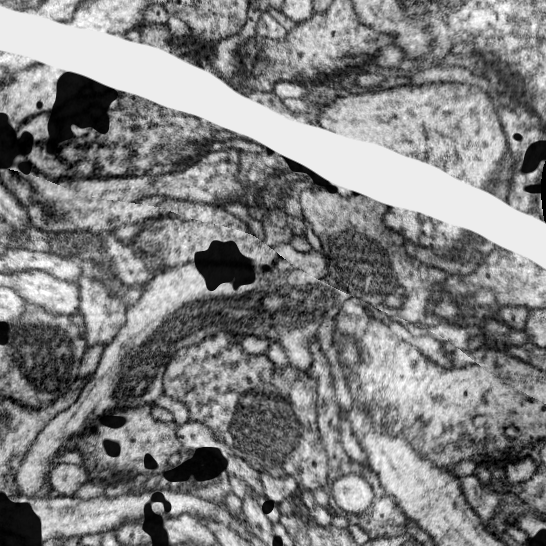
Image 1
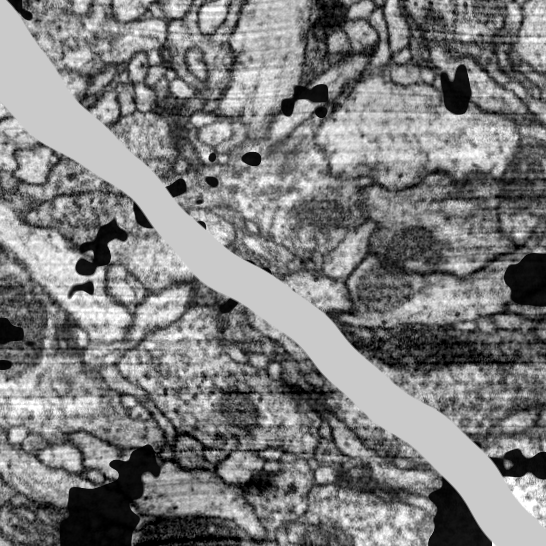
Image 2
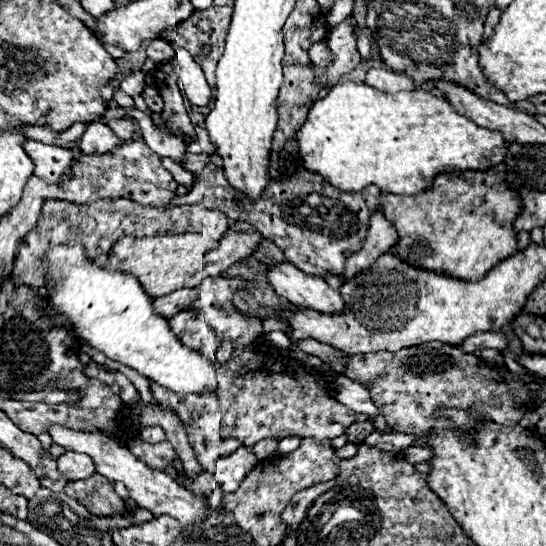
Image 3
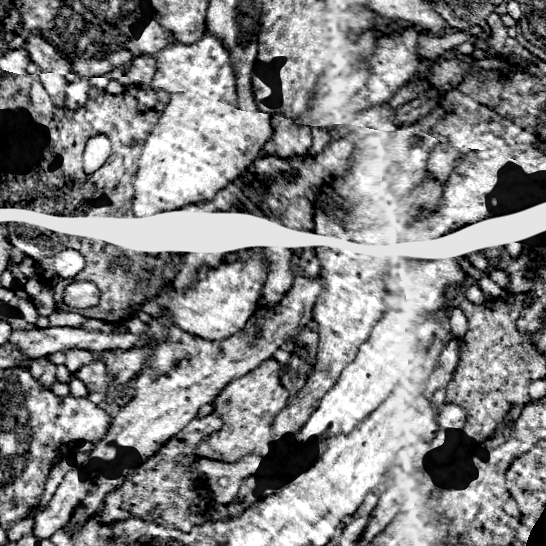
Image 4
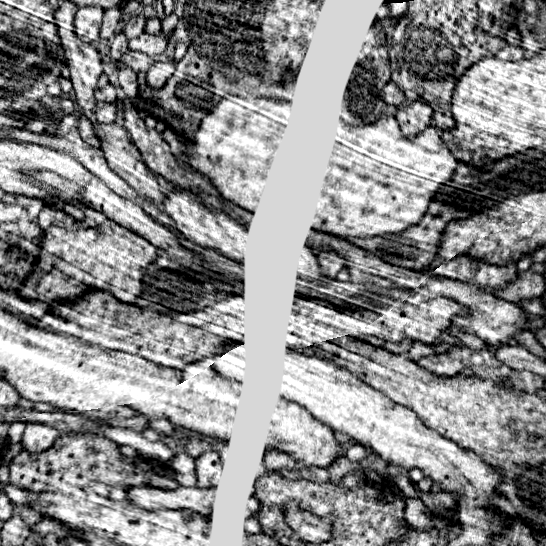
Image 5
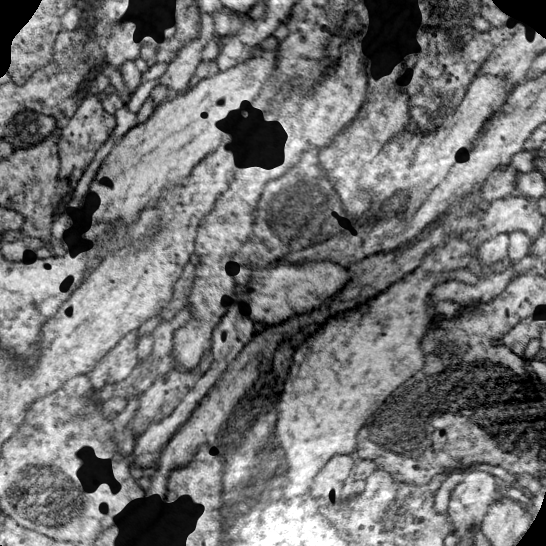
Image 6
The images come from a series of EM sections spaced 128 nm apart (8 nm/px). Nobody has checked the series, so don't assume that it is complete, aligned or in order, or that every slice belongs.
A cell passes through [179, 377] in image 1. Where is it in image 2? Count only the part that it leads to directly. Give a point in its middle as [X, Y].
[228, 407]

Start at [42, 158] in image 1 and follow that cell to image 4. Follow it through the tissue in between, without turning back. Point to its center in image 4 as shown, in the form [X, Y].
[57, 514]

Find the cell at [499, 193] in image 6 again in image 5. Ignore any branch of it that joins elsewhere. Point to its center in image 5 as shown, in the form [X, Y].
[86, 130]

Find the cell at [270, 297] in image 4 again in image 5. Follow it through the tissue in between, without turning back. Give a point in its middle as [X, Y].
[332, 264]

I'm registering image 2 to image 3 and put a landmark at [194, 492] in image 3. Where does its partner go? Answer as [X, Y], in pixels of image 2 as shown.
[187, 462]

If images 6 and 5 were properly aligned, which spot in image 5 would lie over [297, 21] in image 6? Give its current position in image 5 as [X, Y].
[5, 393]

